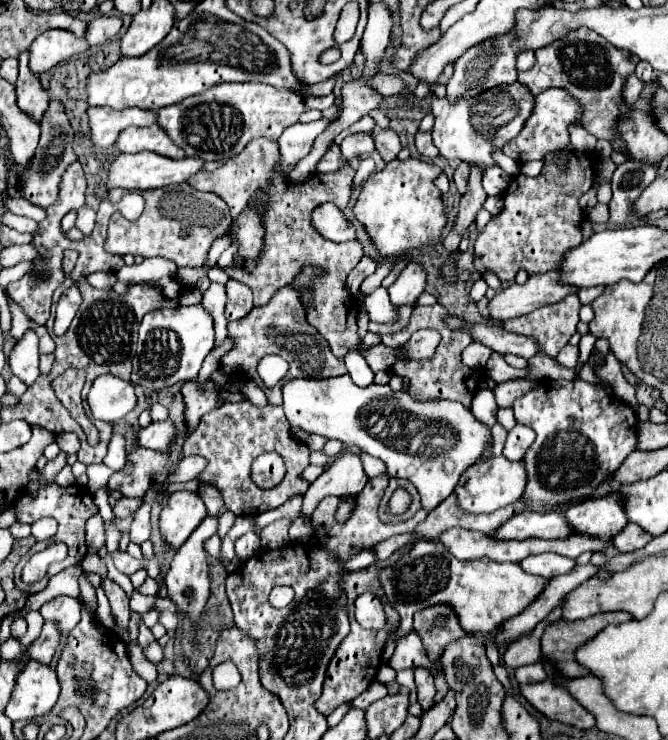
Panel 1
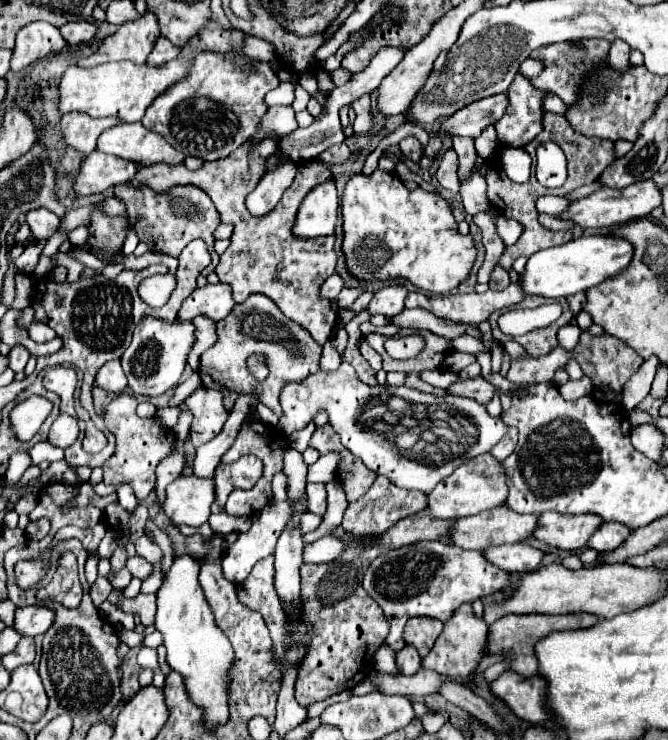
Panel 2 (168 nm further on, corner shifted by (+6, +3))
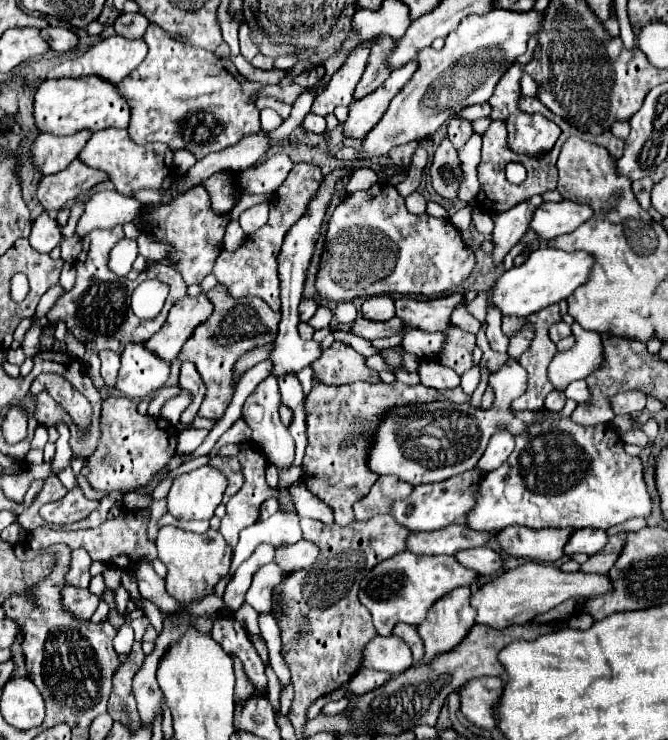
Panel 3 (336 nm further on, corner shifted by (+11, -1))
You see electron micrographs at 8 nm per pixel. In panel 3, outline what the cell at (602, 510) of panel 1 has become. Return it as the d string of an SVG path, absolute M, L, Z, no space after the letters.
M509 526L509 528L505 528L497 534L497 540L499 540L501 548L507 554L515 556L515 558L529 558L529 560L539 560L539 562L557 562L557 560L563 558L565 544L569 542L573 532L575 532L573 528L565 528L565 530L555 530L555 528L529 530L525 526Z

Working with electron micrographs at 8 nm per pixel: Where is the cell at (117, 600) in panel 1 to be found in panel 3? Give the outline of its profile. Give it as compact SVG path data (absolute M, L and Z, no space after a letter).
M65 586L63 588L63 604L65 608L75 614L77 618L83 618L83 620L89 620L99 604L99 596L91 594L87 588L81 590L81 588L75 588L75 586Z

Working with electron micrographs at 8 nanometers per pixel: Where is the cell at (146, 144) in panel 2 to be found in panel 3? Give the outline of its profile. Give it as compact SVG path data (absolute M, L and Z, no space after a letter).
M117 128L95 132L87 146L81 150L79 160L83 160L91 168L107 172L109 180L115 184L115 190L123 196L129 196L131 192L141 188L159 188L165 176L173 170L173 150L169 150L169 146L159 142L139 146L129 138L127 130Z

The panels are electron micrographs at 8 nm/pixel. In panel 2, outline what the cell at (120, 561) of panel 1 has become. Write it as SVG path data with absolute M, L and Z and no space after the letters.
M132 556L132 558L128 558L126 568L132 572L132 576L136 576L136 578L140 578L140 580L148 578L148 576L154 572L154 566L152 566L150 562L146 562L142 556Z

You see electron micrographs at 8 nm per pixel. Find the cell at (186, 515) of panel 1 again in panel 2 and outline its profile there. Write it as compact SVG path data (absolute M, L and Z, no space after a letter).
M178 476L166 490L164 514L176 526L202 526L210 518L210 506L216 500L214 478Z

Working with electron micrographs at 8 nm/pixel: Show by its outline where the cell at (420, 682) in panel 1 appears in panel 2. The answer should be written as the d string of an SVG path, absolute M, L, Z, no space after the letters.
M406 644L406 646L396 654L396 666L398 666L398 670L400 670L402 674L406 674L406 676L416 674L416 672L422 668L418 650L416 650L414 646Z

